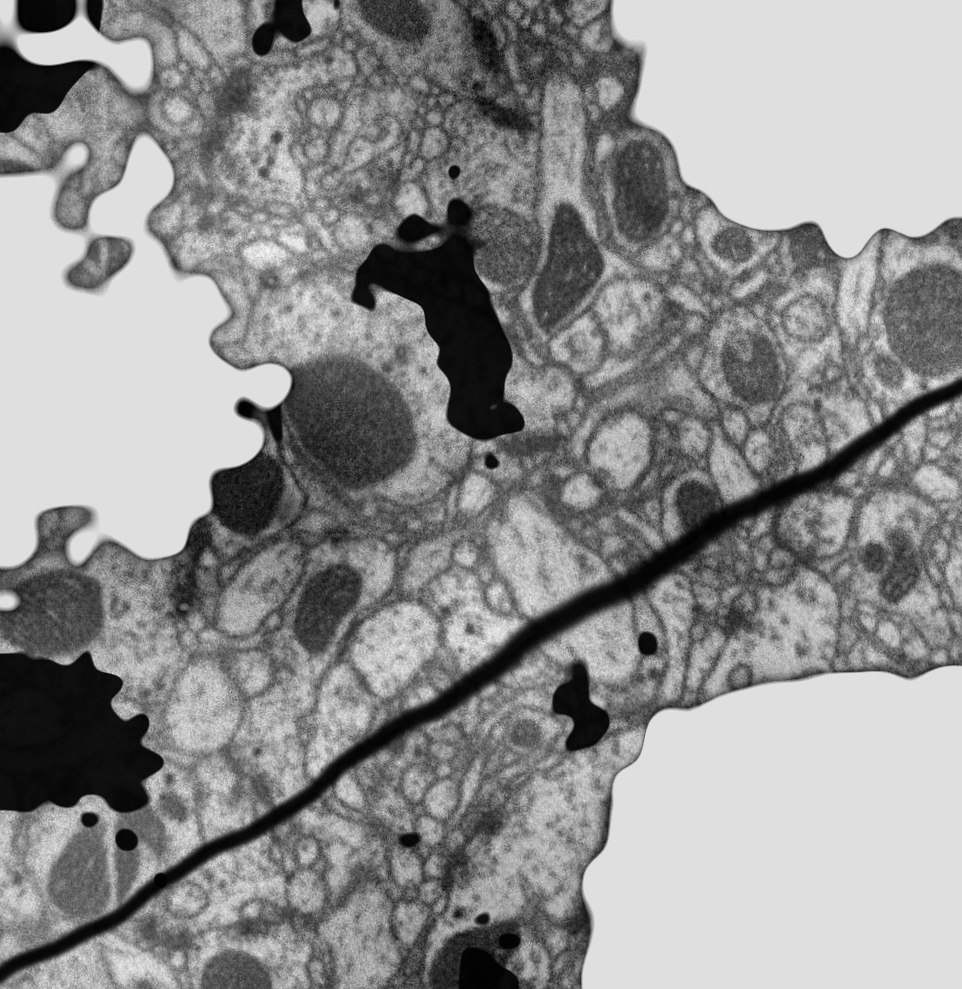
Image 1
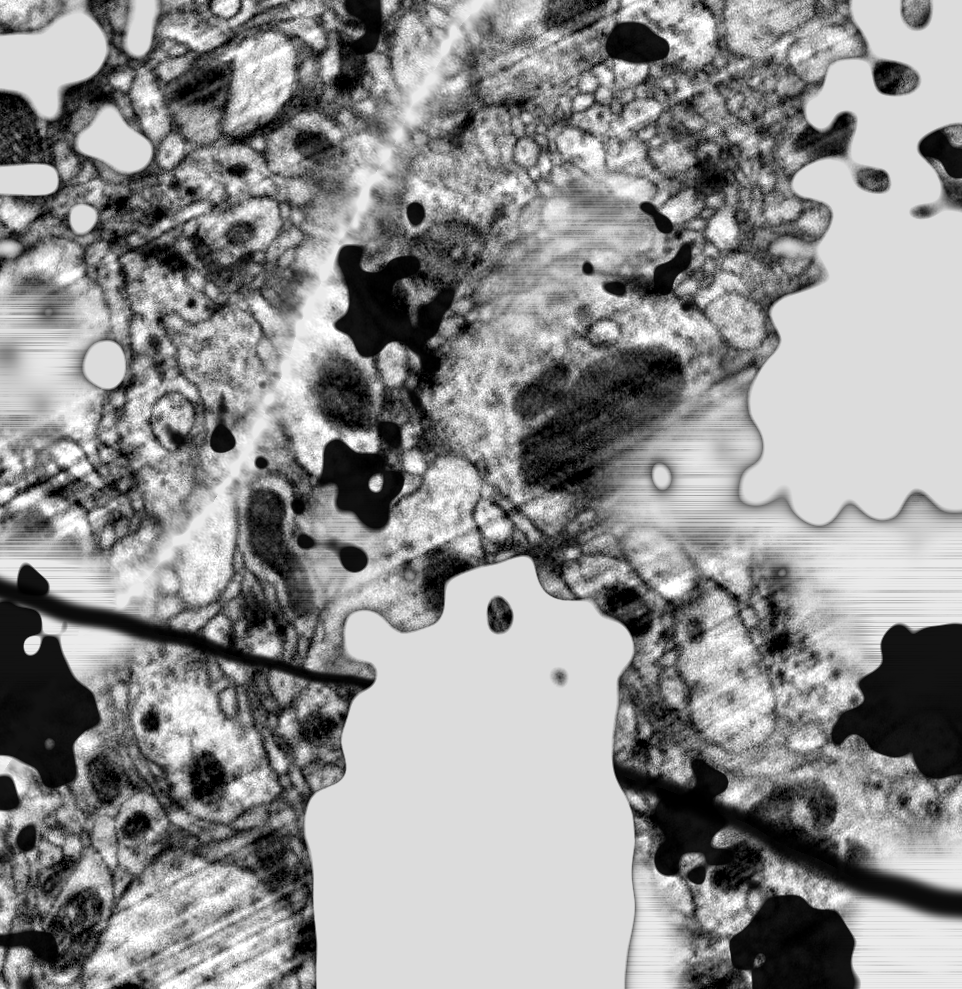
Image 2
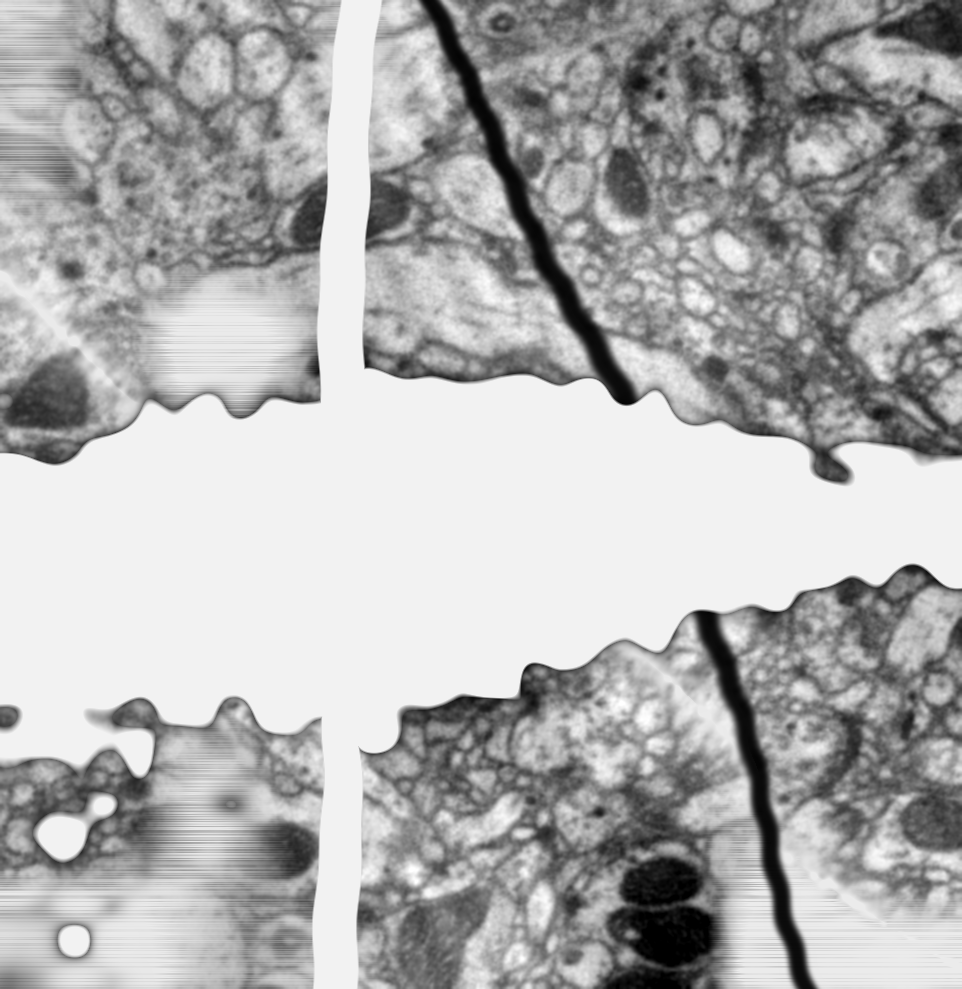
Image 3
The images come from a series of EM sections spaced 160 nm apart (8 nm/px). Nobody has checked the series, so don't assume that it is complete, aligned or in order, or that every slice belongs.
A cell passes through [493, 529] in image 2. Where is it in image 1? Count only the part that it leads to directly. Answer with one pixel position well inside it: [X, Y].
[477, 491]

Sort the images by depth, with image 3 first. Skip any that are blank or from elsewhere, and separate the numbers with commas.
3, 2, 1

